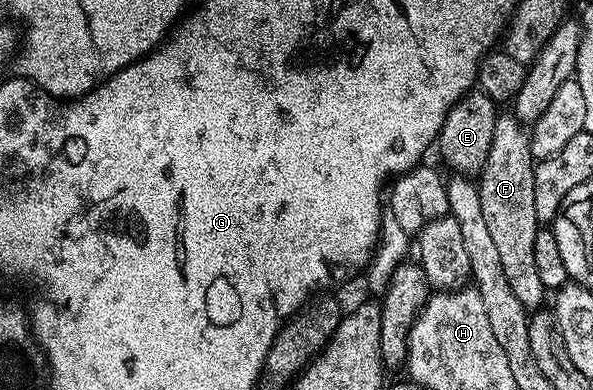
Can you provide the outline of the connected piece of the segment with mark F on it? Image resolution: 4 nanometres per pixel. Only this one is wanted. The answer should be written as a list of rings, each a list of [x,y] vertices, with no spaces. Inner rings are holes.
[[[497,114],[494,121],[494,141],[490,141],[490,153],[486,157],[486,165],[478,176],[480,200],[482,201],[482,217],[486,217],[486,225],[490,229],[490,238],[498,248],[498,257],[502,260],[502,269],[506,272],[506,281],[510,281],[510,290],[514,297],[522,301],[525,309],[540,309],[545,306],[546,288],[538,277],[538,268],[534,266],[534,237],[538,230],[538,220],[534,213],[534,173],[536,168],[532,158],[532,144],[525,124],[515,114]]]

